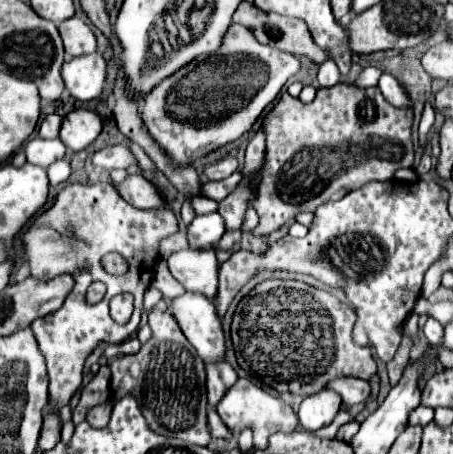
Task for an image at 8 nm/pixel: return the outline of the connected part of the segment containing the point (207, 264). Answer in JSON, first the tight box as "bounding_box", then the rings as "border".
{"bounding_box":[168,250,218,300],"border":[[[178,250],[168,256],[172,276],[192,292],[200,292],[210,300],[218,286],[218,260],[214,250]]]}

